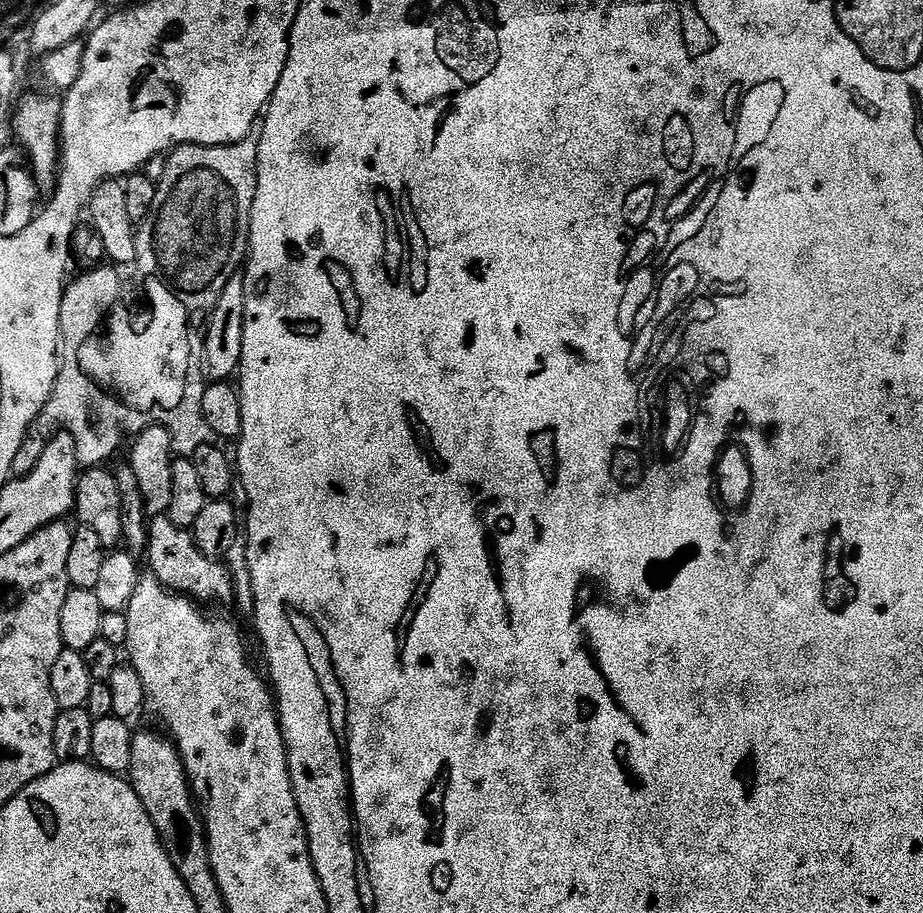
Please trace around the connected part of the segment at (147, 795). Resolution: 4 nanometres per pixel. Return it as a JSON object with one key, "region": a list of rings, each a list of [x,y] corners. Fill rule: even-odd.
{"region":[[[139,731],[133,735],[126,776],[132,789],[138,794],[150,822],[154,822],[162,846],[172,865],[180,871],[184,885],[193,890],[212,890],[216,888],[216,879],[213,878],[212,867],[208,864],[208,843],[204,826],[191,794],[188,776],[184,773],[184,764],[180,761],[179,749],[167,735],[164,736]]]}

